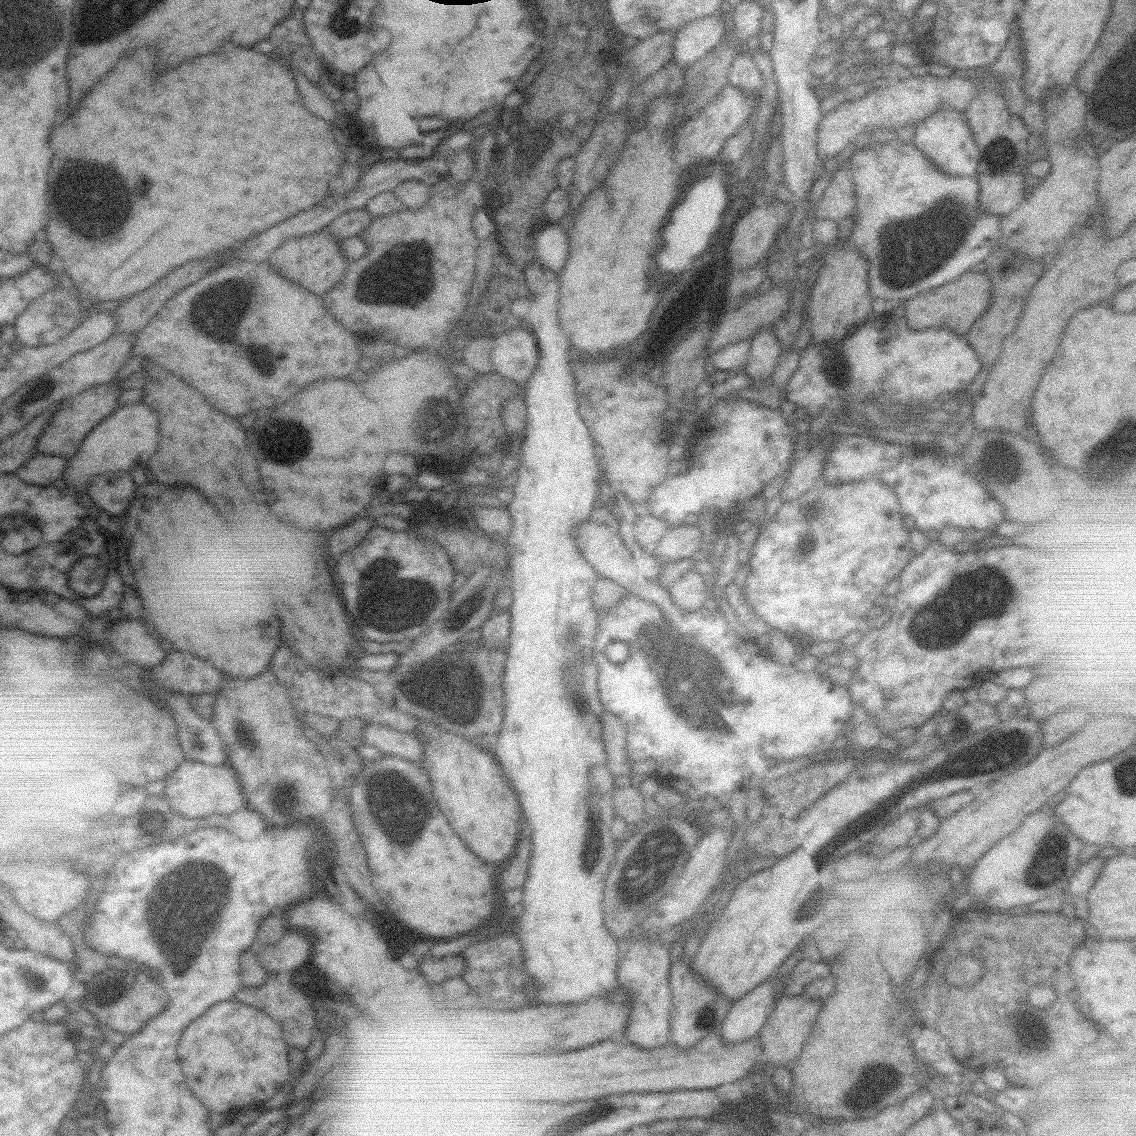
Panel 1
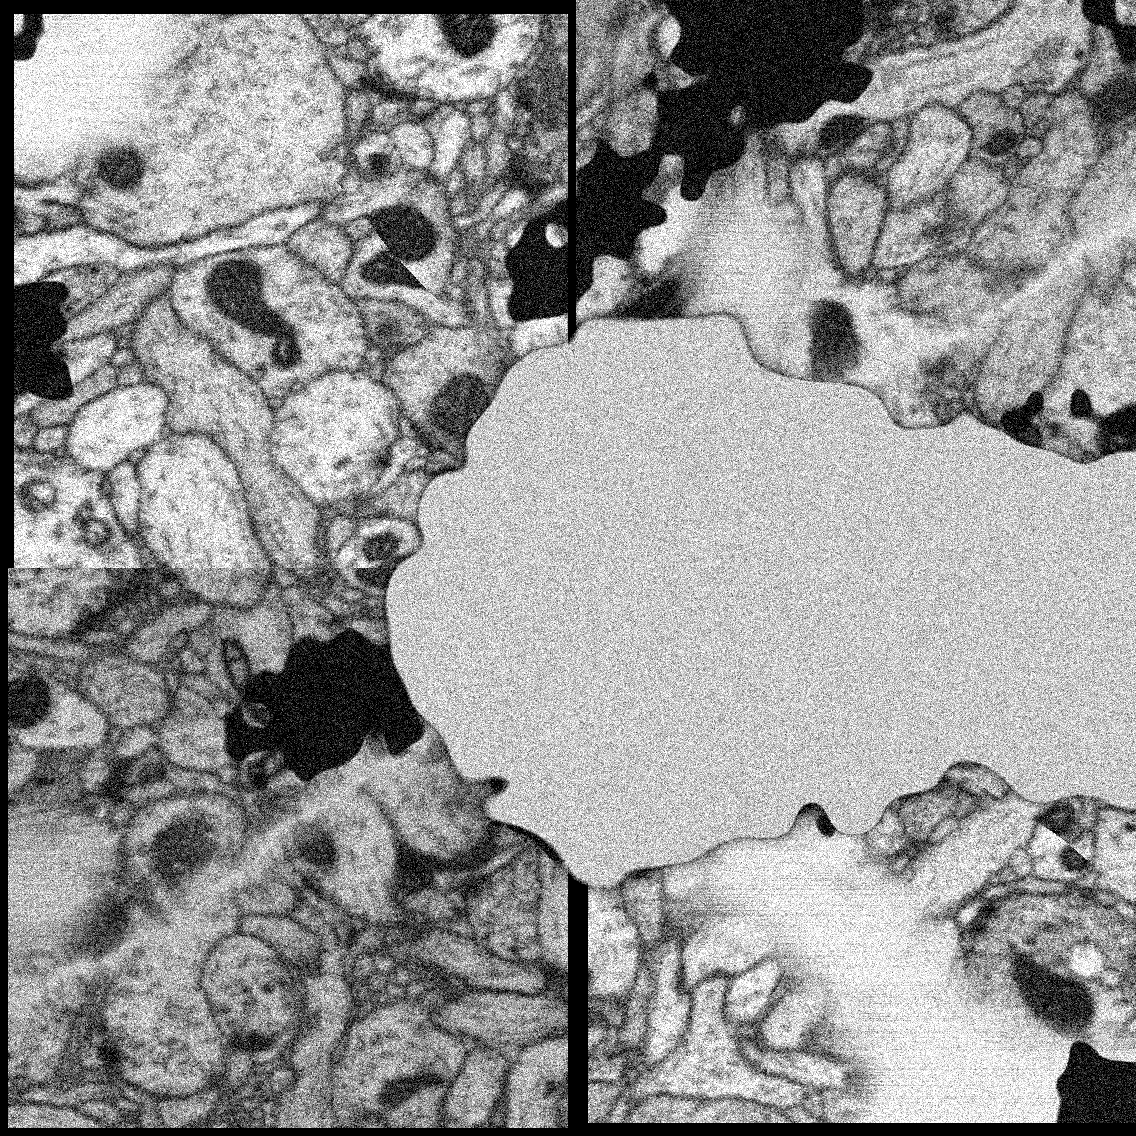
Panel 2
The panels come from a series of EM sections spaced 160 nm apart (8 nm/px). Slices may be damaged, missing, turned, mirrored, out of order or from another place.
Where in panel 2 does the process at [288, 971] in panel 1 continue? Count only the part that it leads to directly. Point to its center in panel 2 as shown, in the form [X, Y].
[276, 898]

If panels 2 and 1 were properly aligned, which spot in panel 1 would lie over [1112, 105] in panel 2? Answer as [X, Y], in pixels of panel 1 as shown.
[1106, 127]

